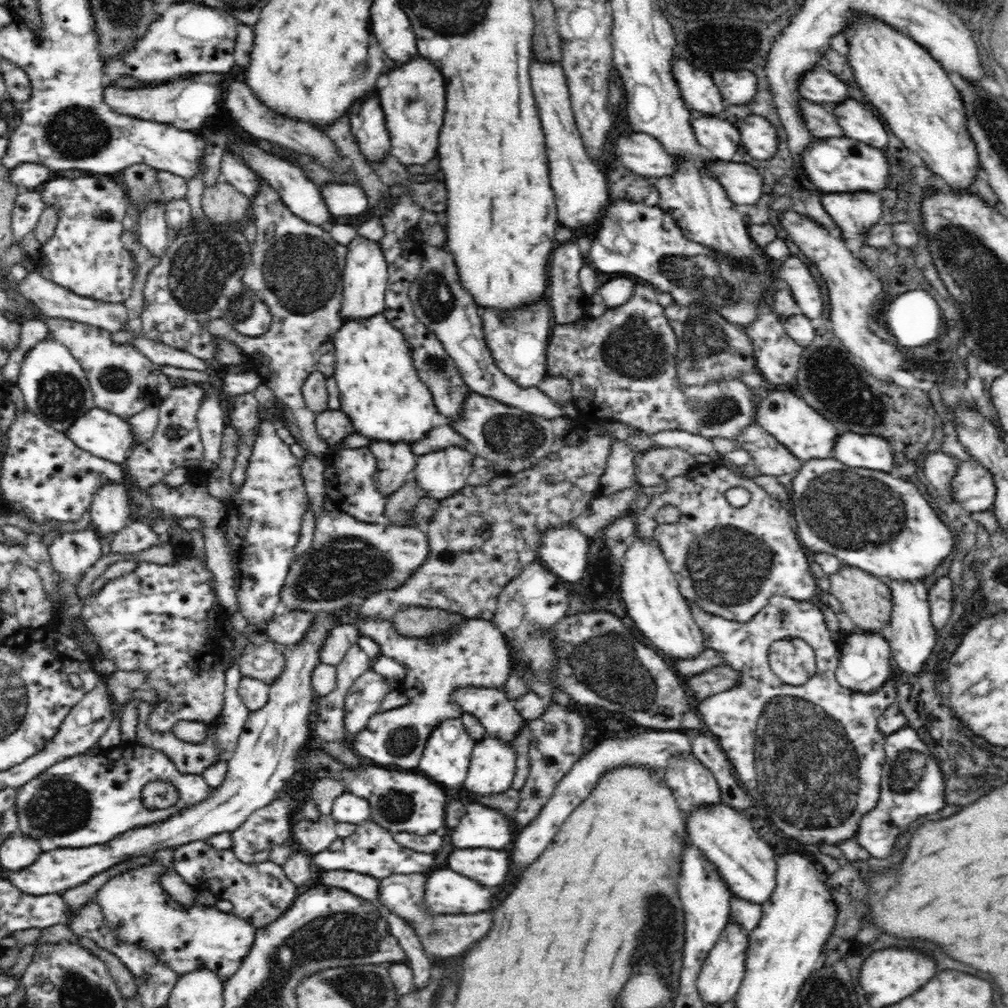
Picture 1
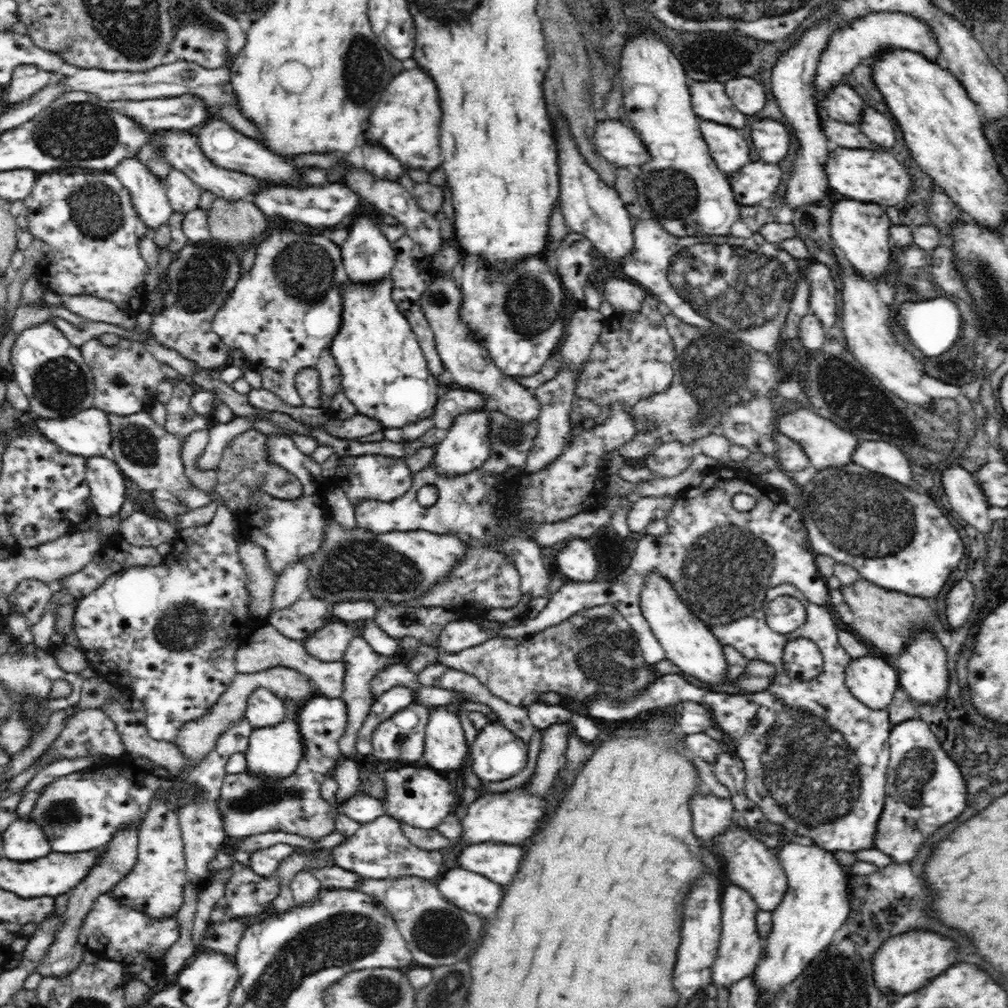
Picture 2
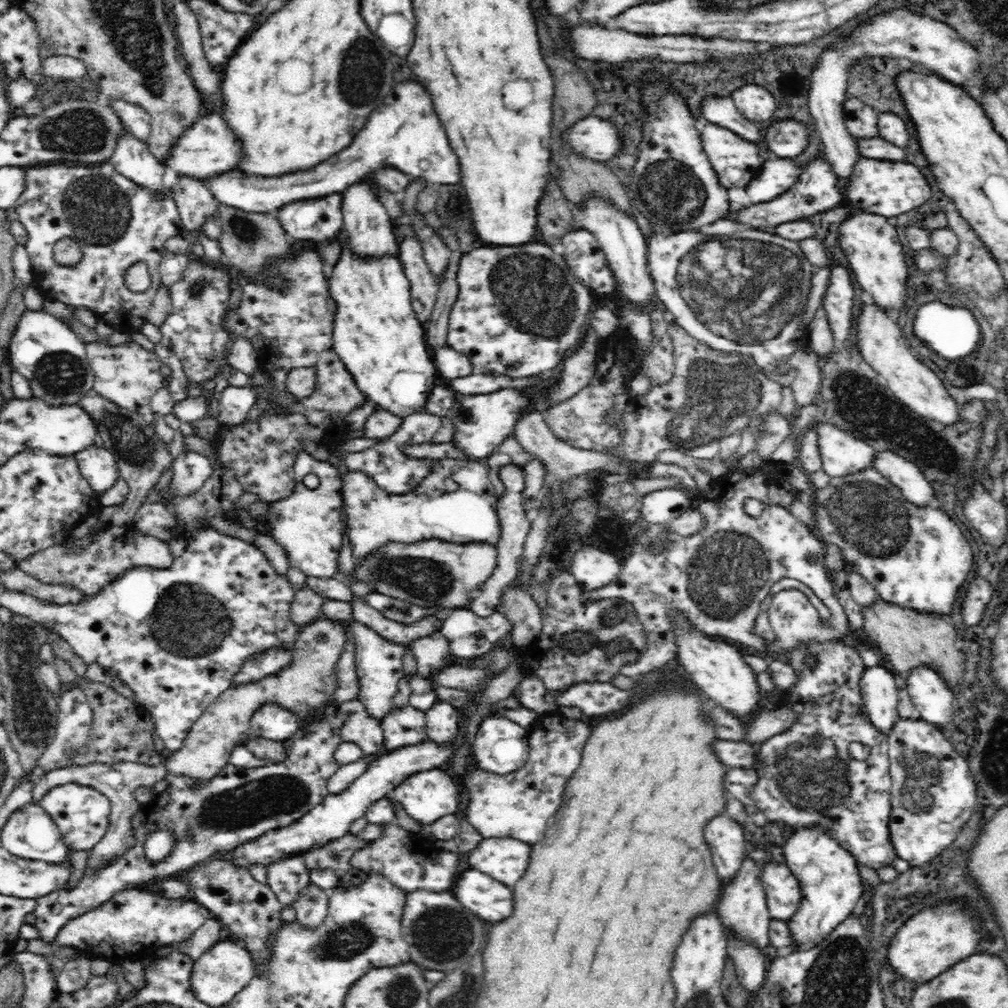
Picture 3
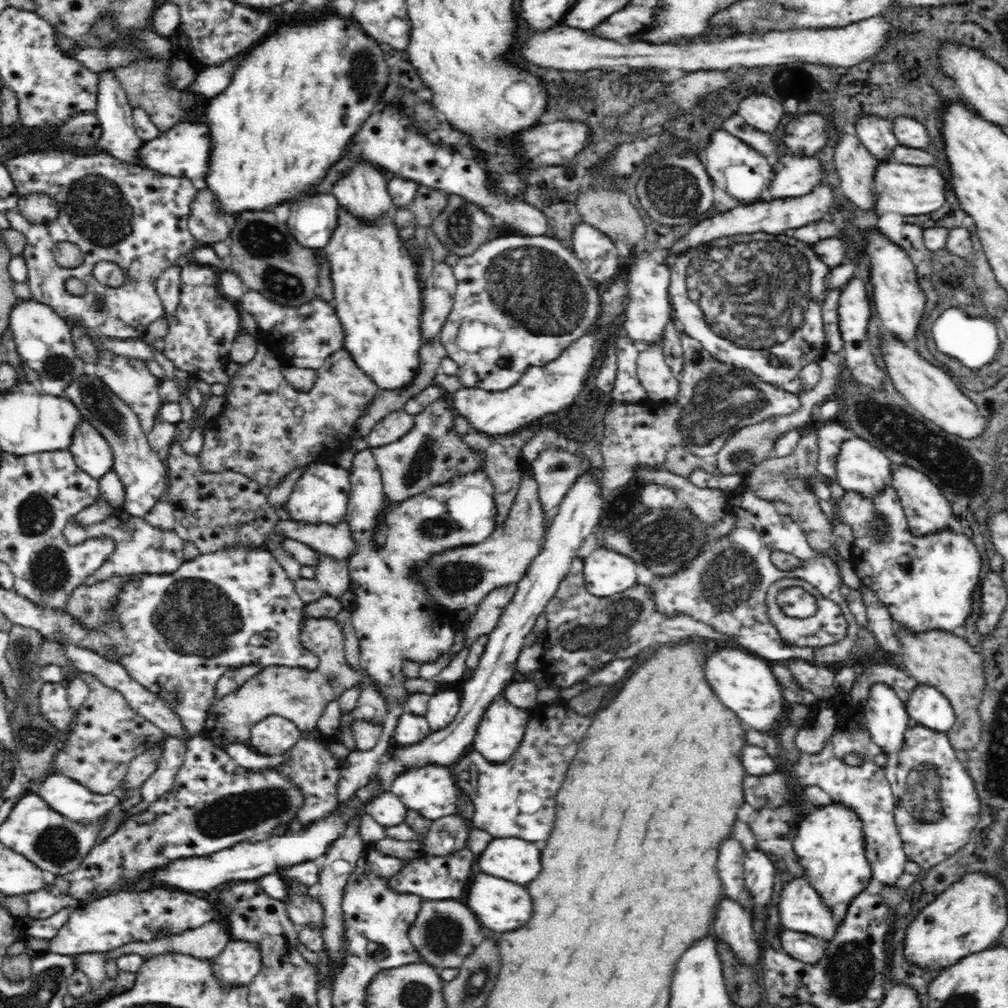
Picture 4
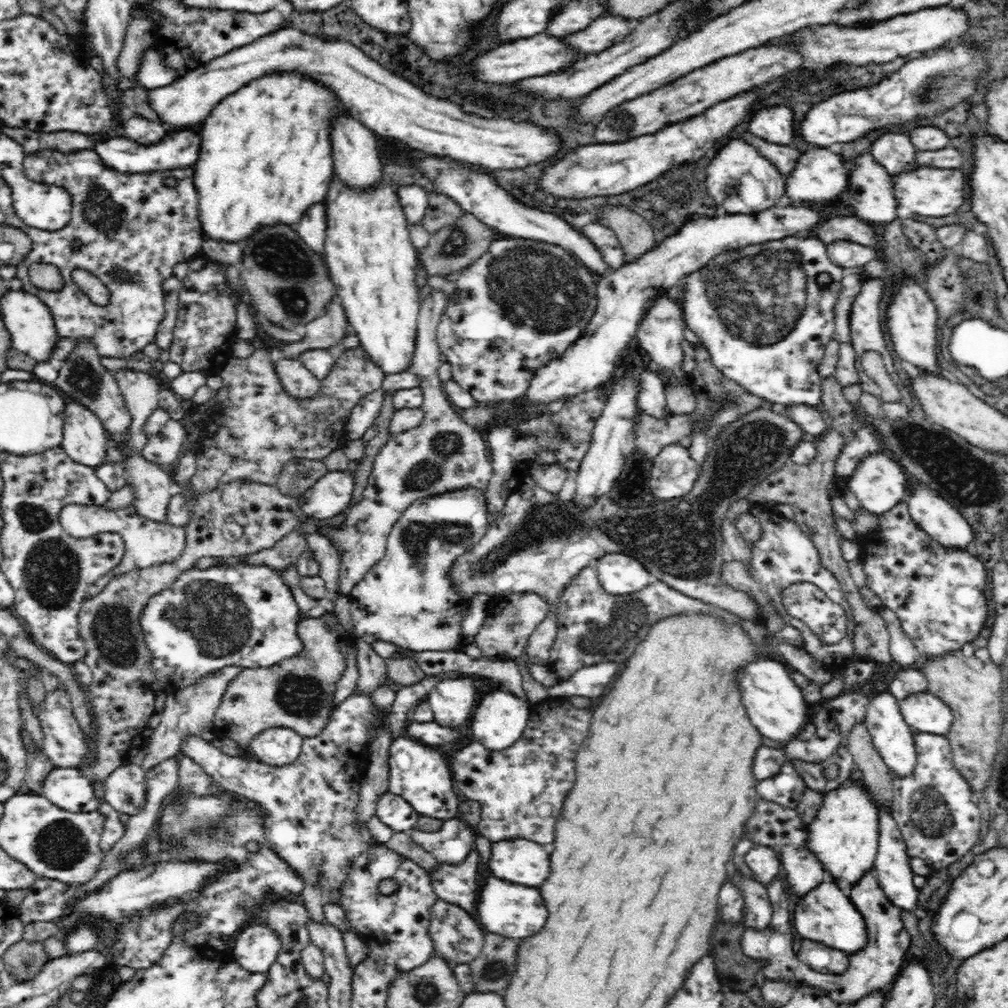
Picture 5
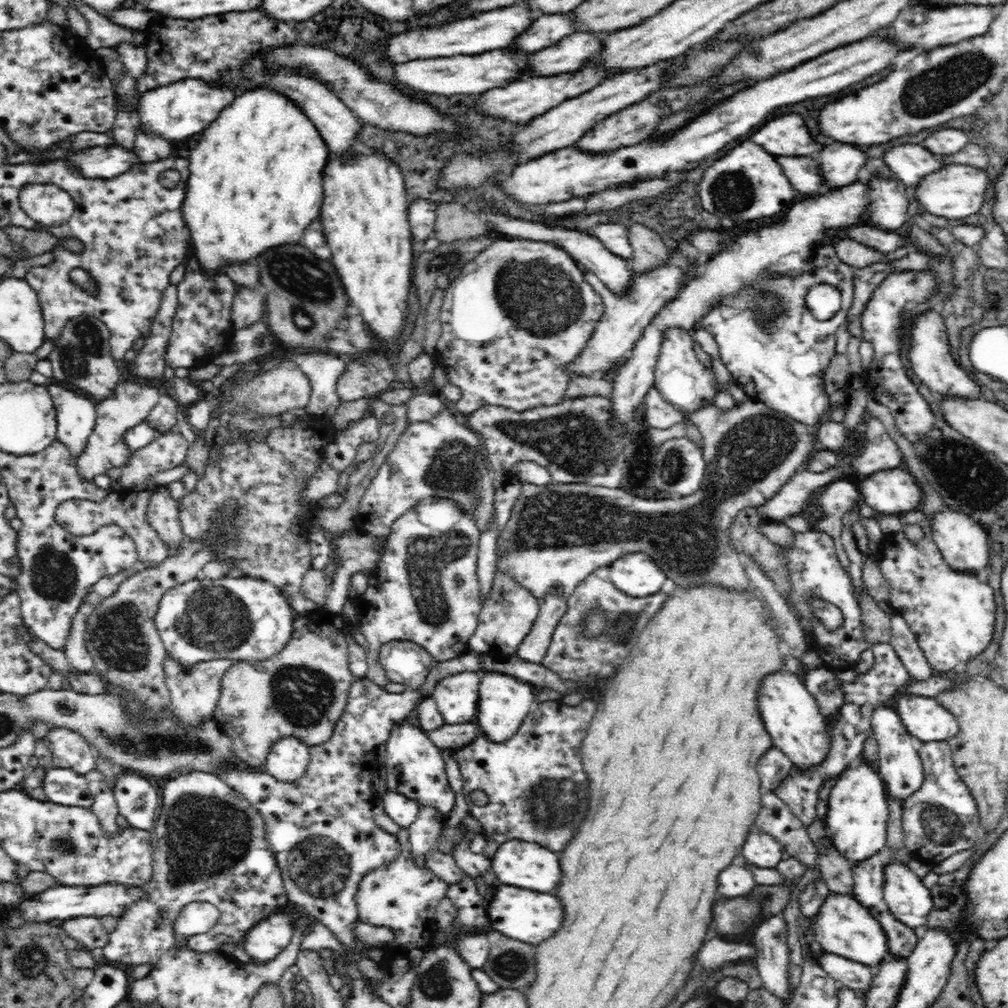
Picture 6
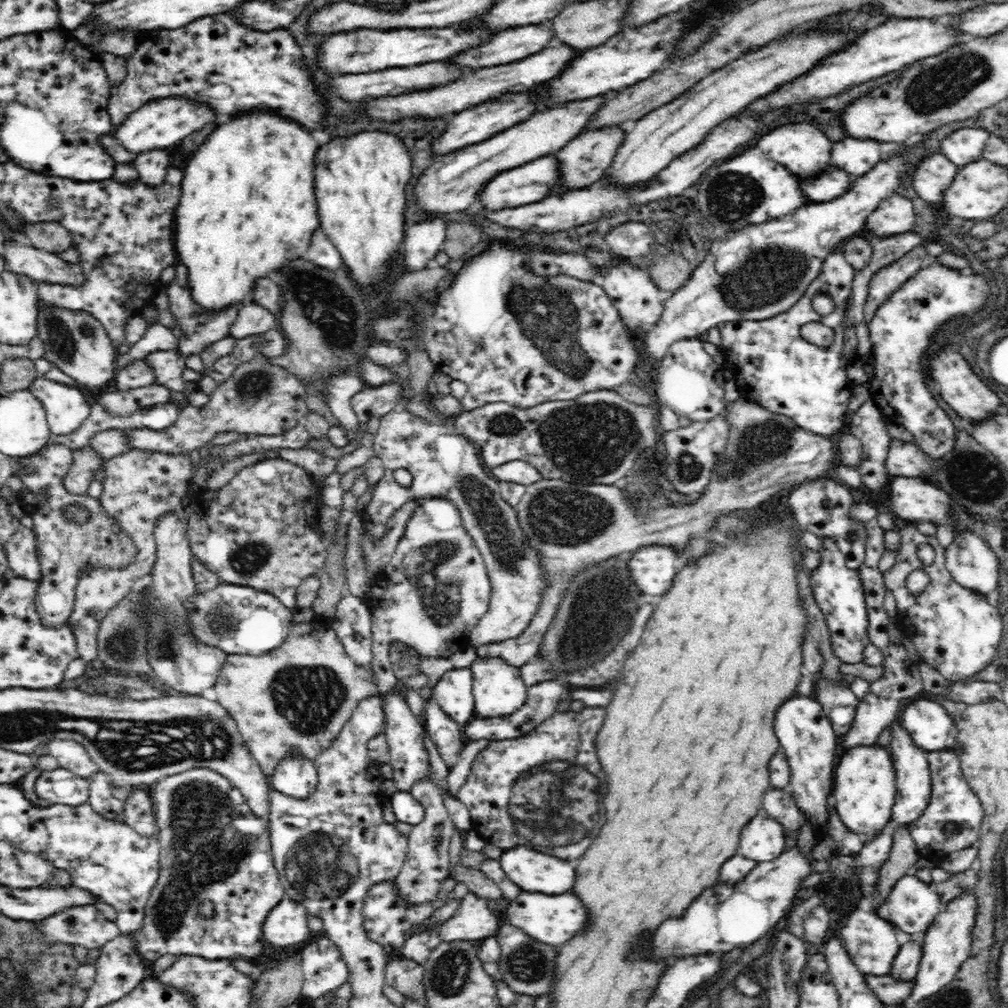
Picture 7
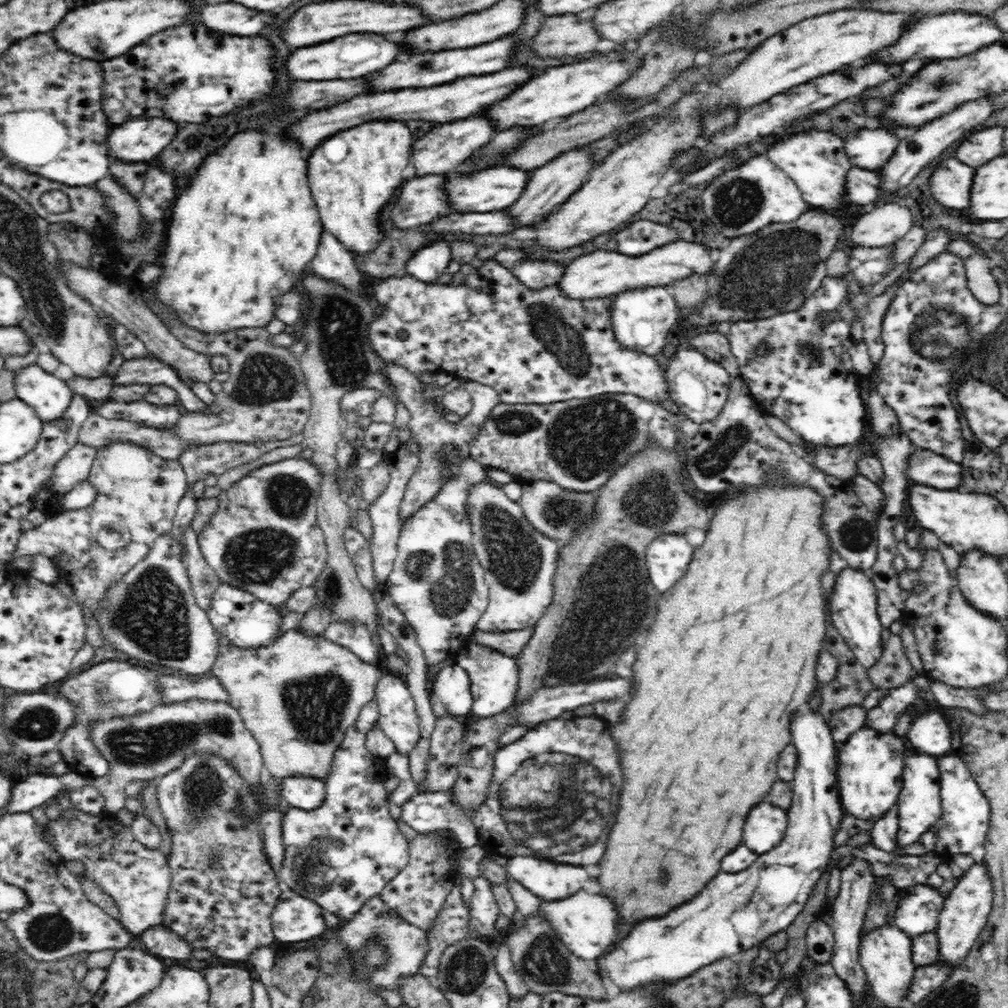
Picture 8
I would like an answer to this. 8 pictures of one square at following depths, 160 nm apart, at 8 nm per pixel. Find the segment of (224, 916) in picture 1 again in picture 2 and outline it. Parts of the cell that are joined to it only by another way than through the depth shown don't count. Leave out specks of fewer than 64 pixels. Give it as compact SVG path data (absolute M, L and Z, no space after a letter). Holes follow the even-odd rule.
M154 799L137 832L137 861L133 869L118 884L110 888L110 895L126 908L136 908L148 919L160 921L174 917L182 906L182 886L189 882L186 872L185 846L179 818L166 807L162 799ZM233 916L225 920L210 920L201 938L195 942L196 949L185 964L192 962L198 952L222 952L226 959L236 965L238 943L250 923L246 917Z

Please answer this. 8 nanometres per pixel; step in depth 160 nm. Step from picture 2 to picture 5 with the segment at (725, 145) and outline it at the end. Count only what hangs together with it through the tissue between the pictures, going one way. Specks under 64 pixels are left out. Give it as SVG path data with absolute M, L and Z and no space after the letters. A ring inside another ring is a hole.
M730 140L714 158L710 160L706 172L706 190L714 198L718 206L724 208L724 213L730 215L754 214L762 212L778 202L782 196L786 182L783 174L774 164L770 164L758 150L744 140Z

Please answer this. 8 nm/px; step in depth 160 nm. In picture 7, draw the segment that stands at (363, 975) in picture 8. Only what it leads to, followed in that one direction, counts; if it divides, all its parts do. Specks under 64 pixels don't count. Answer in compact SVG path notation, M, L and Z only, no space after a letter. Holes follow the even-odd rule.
M450 877L442 880L441 890L438 892L438 895L434 896L434 899L430 900L429 903L423 904L406 903L405 898L398 895L395 878L392 878L392 880L384 880L384 882L374 884L370 887L362 907L364 918L363 928L365 928L367 936L369 936L373 942L377 942L378 946L383 946L386 964L388 964L390 960L394 960L394 958L402 960L404 957L402 952L404 942L406 942L410 936L414 936L414 932L418 932L418 928L422 928L422 920L426 920L428 916L434 914L435 910L442 908L442 906L446 904L456 883L457 882ZM328 938L312 941L300 958L304 972L301 997L315 1000L348 982L348 969L341 953Z

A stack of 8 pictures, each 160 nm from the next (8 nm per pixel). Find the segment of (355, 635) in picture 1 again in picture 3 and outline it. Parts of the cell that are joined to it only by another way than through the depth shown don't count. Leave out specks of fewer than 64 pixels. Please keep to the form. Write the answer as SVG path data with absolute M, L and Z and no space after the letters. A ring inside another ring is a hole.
M320 618L302 627L293 644L291 664L261 680L234 685L222 692L214 703L206 707L190 731L186 732L182 748L165 760L166 774L209 780L229 763L238 740L250 736L250 718L264 704L278 704L297 715L300 721L311 718L333 700L332 696L337 688L337 662L346 643L347 633L341 622Z

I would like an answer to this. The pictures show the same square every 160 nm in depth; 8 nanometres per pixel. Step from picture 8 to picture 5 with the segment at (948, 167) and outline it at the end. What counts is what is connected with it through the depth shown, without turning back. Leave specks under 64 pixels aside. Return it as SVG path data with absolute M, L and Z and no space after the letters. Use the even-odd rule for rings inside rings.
M888 132L871 142L868 152L890 174L898 174L917 167L914 162L916 150L917 148L905 134Z

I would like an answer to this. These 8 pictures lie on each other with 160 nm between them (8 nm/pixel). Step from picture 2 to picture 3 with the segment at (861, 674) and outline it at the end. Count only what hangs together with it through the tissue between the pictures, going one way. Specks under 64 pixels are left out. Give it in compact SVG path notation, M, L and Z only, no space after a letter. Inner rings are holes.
M880 663L868 664L858 681L868 718L880 732L888 735L899 719L895 673Z

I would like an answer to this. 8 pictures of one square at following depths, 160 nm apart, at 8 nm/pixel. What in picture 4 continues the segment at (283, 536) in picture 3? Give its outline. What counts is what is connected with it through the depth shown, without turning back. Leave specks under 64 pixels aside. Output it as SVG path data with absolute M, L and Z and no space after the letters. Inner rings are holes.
M310 462L295 482L288 501L282 507L282 517L298 523L332 524L343 523L347 512L350 479L346 469L338 464ZM318 552L317 558L319 562L310 565L314 567L314 579L319 583L322 591L340 599L351 584L349 561L334 560L334 557Z

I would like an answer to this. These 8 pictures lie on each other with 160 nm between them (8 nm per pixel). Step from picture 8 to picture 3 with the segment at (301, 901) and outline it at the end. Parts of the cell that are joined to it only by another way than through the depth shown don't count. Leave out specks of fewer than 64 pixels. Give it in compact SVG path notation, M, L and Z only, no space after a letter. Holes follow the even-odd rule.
M220 941L193 960L190 987L194 996L210 1007L227 1005L253 979L254 967L249 950L235 941Z

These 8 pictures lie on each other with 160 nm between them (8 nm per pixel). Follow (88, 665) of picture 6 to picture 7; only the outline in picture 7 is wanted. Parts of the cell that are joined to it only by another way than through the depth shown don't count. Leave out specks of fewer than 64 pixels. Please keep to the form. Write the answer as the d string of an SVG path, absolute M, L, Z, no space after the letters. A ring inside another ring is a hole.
M132 449L106 460L103 470L106 472L106 478L99 499L104 510L119 522L121 529L134 541L134 545L138 547L138 554L134 562L124 570L96 568L94 572L84 574L78 582L75 606L68 626L71 626L72 635L76 639L78 659L86 663L96 659L97 633L84 630L98 631L99 625L110 610L125 599L137 582L143 581L154 570L158 548L154 536L156 520L178 508L186 490L191 489L194 479L190 455L184 455L182 452L167 454L167 452Z

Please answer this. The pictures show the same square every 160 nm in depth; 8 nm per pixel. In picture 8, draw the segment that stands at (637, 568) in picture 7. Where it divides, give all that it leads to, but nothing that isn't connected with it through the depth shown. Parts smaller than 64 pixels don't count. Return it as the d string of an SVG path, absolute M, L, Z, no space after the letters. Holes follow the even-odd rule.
M667 533L650 541L645 560L651 584L663 593L686 575L692 549L680 533Z

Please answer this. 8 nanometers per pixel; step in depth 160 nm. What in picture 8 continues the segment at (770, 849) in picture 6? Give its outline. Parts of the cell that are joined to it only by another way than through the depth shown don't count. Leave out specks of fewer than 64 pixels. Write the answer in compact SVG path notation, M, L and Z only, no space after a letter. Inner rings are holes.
M768 802L758 804L750 810L744 826L744 846L756 855L770 852L785 836L787 812Z

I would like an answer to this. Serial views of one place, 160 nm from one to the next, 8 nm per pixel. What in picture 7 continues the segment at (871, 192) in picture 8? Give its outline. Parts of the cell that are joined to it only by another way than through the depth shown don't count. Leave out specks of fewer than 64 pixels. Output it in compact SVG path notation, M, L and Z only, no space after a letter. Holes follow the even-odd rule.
M831 165L826 166L823 173L814 176L813 179L798 178L798 184L809 202L820 203L834 200L840 194L844 194L855 178Z

